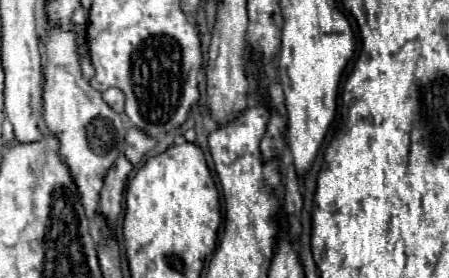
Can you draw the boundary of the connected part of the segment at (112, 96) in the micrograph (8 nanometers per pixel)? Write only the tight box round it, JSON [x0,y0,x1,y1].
[103,87,125,113]

